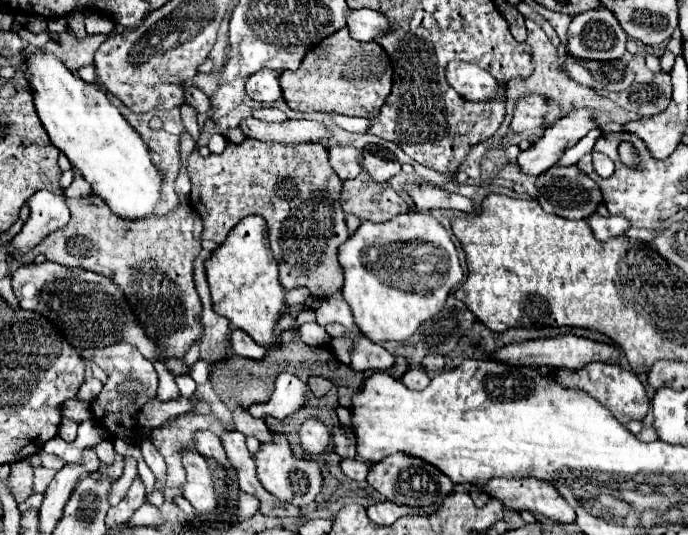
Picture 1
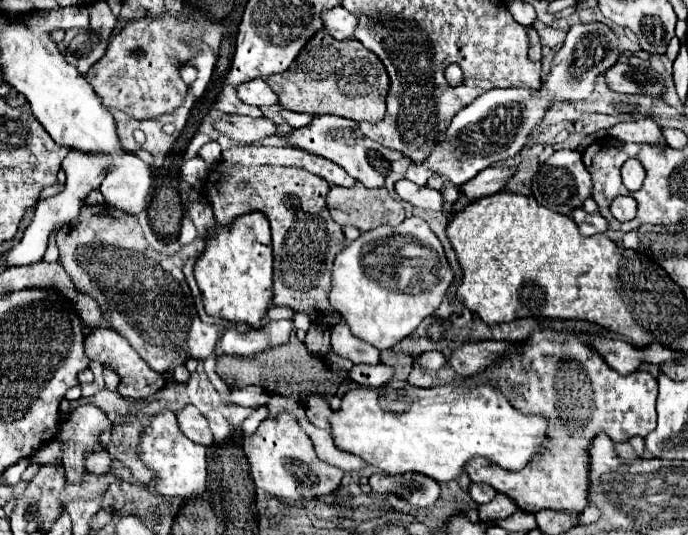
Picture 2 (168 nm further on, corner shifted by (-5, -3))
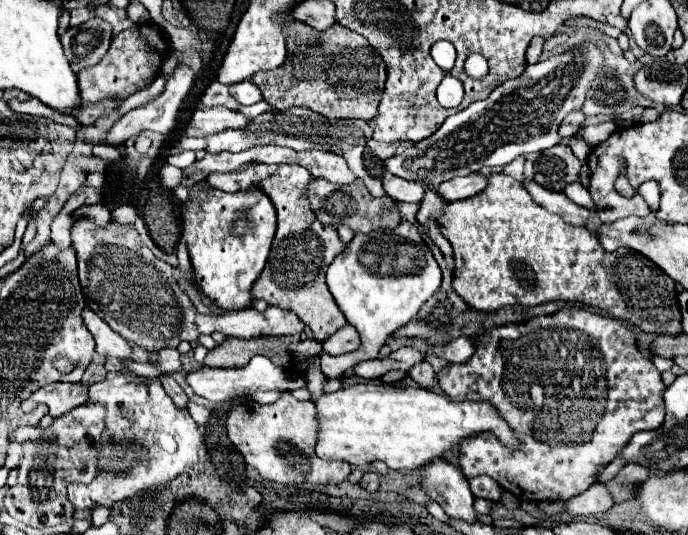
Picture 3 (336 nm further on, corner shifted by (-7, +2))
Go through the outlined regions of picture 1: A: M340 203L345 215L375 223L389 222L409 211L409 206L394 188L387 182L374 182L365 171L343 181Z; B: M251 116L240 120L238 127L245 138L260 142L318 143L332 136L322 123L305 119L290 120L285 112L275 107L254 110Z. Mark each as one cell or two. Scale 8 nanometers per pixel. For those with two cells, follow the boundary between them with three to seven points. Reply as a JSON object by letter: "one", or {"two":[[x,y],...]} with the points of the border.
{"A":"one","B":{"two":[[252,117],[264,121],[283,121],[288,119]]}}

